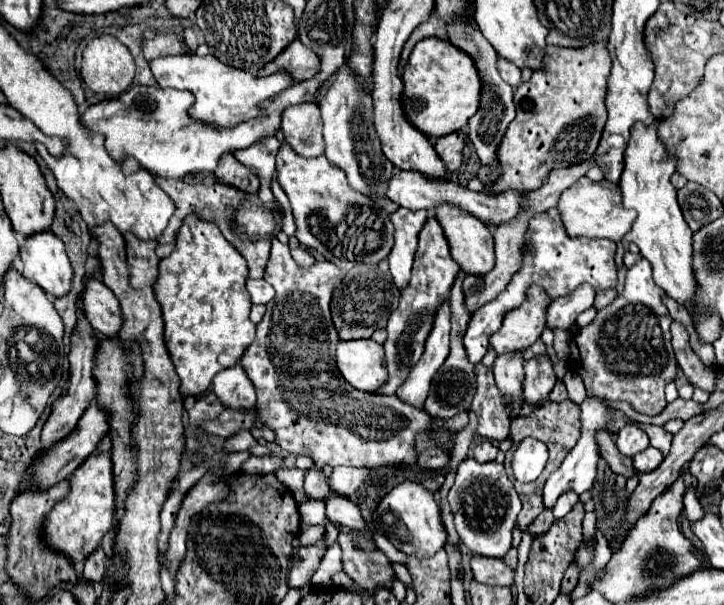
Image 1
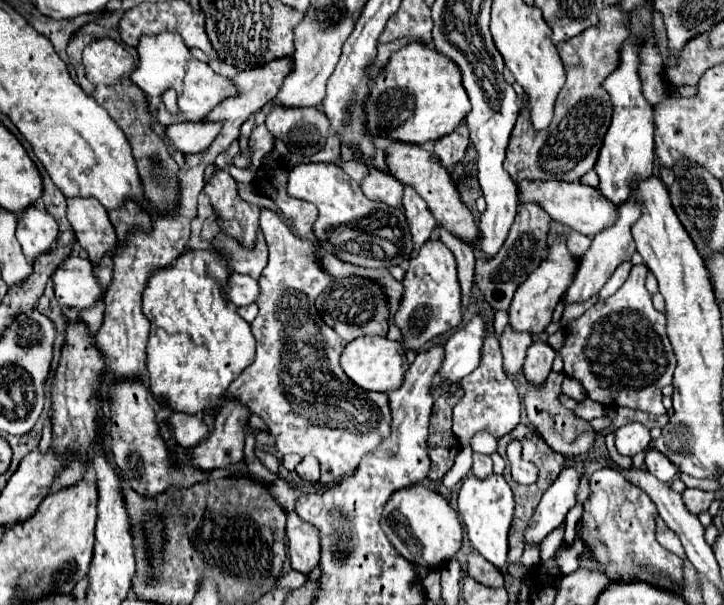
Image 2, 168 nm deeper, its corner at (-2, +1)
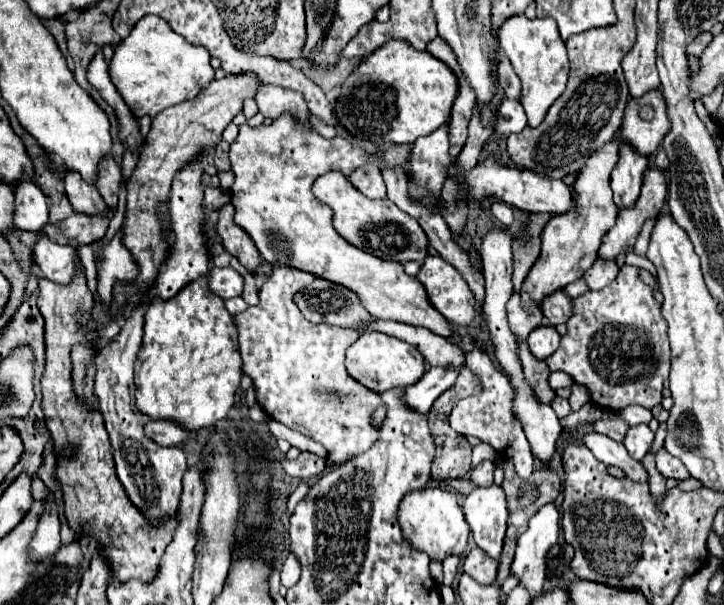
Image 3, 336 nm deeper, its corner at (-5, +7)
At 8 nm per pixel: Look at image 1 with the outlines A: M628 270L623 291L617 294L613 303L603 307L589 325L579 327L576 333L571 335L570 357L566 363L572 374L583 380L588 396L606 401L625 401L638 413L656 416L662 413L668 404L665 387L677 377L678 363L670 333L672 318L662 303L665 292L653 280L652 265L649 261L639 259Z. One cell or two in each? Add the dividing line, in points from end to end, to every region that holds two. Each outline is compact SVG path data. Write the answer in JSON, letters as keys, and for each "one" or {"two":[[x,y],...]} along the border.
{"A":"one"}

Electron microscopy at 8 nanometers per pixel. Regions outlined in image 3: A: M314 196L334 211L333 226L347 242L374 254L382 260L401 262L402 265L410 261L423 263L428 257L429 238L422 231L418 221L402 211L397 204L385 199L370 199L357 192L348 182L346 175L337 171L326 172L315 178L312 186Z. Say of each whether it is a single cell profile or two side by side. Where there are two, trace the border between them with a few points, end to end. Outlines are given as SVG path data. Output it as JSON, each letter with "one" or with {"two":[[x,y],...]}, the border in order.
{"A":"one"}

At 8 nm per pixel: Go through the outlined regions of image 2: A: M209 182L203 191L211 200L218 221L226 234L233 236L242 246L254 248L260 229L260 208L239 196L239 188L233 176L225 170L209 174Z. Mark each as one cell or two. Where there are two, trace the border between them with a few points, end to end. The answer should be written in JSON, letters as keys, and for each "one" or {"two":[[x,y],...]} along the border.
{"A":"one"}

